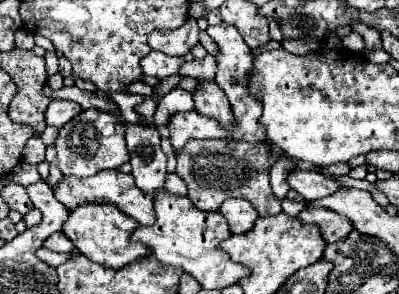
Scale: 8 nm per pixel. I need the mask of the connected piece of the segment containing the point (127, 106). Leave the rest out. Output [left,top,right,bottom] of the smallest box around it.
[107,92,144,125]

